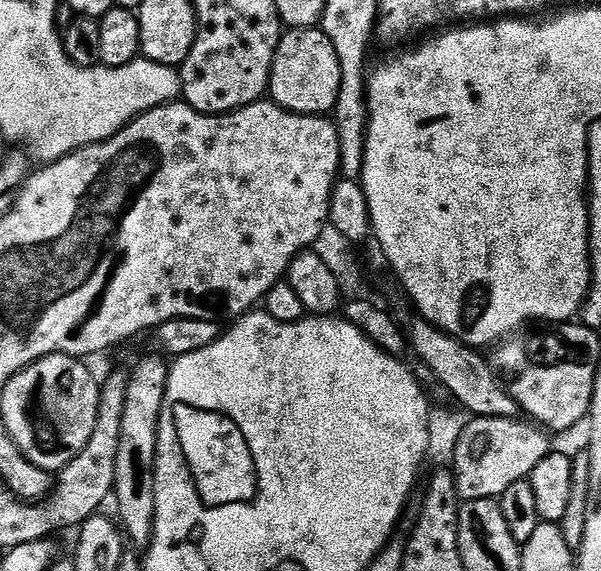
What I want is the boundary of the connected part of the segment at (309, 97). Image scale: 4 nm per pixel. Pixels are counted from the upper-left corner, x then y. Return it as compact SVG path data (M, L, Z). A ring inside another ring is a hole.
M306 27L281 34L272 62L272 76L268 78L268 91L275 106L296 115L327 116L335 109L341 81L338 56L324 31Z

